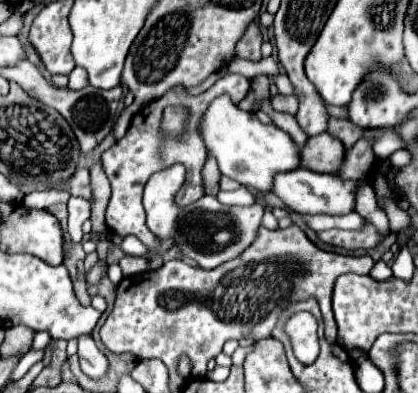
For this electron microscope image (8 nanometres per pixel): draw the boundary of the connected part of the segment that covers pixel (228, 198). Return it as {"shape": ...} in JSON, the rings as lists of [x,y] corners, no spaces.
{"shape":[[[244,186],[234,191],[220,191],[217,199],[226,206],[250,206],[255,203],[254,196]]]}

